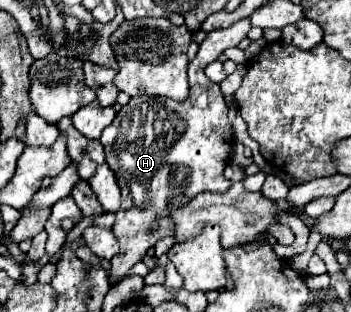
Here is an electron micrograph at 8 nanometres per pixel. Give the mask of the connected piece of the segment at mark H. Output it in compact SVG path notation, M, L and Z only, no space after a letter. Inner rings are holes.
M245 18L225 30L213 30L207 34L205 42L199 46L195 60L187 68L189 96L185 102L175 102L171 98L151 98L151 96L131 98L129 104L125 104L117 112L113 124L101 134L99 142L105 148L105 162L113 168L121 188L121 208L115 212L115 226L113 226L113 234L119 240L121 252L111 260L111 270L109 270L111 286L121 282L127 276L127 272L139 262L139 258L145 256L145 252L157 244L157 240L175 234L175 224L171 220L173 210L183 208L189 200L193 200L201 192L225 192L231 186L231 180L225 180L223 170L229 164L233 148L233 126L227 118L227 104L223 100L219 84L213 84L203 74L203 68L209 62L217 60L229 46L237 46L247 36L249 30L251 24L249 18ZM155 220L159 220L161 224L157 230L151 230L151 224Z

